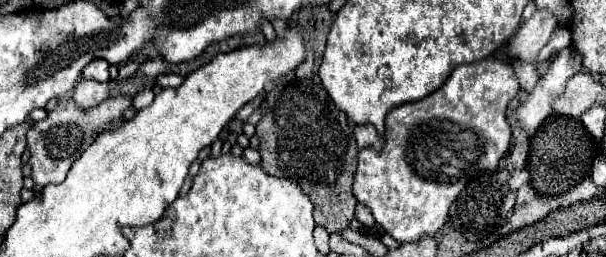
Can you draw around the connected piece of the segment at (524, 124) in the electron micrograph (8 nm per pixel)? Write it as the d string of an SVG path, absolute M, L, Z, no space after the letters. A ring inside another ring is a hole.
M562 49L552 61L550 69L530 91L530 97L516 109L514 123L532 135L540 127L540 123L554 113L554 99L564 93L566 83L580 71L580 55L574 49Z

